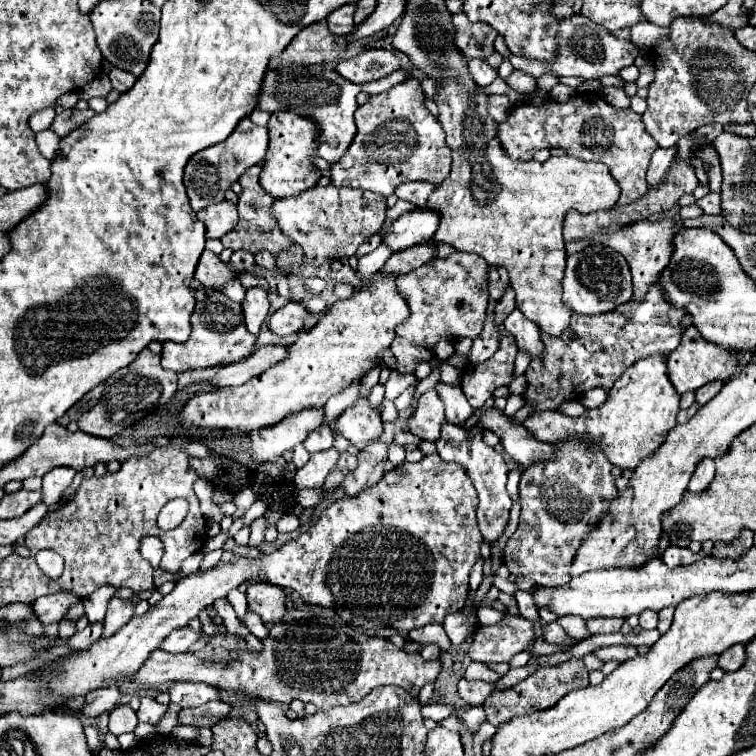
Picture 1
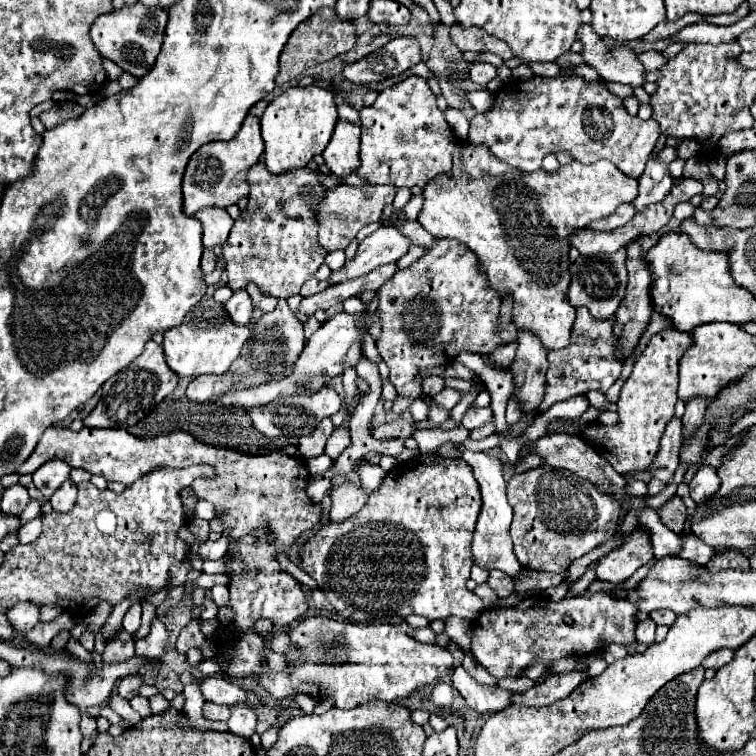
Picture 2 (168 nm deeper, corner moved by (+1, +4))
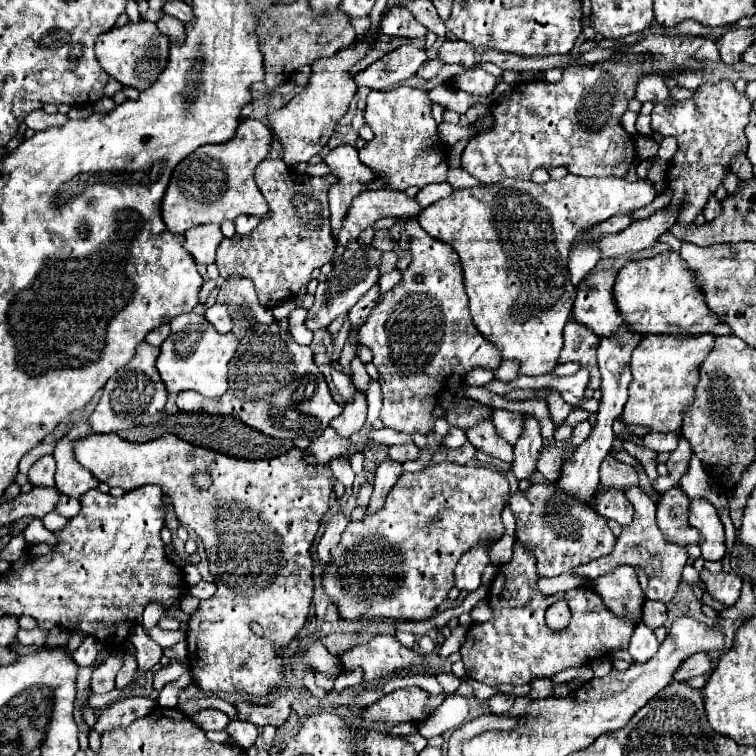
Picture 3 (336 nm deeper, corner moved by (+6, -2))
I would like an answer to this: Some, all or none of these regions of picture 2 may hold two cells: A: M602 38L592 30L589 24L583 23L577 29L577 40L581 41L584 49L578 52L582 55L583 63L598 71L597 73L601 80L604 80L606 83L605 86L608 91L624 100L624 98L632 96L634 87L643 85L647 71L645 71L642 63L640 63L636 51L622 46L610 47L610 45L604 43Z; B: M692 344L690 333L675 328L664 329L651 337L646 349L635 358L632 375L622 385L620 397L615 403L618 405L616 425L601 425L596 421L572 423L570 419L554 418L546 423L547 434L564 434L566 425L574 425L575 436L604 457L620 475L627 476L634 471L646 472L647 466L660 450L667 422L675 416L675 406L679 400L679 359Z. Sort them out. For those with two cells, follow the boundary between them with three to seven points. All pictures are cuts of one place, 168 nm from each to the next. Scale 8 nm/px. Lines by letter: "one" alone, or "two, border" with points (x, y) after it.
A: two, border (606, 83), (608, 81), (627, 83), (632, 88)
B: one

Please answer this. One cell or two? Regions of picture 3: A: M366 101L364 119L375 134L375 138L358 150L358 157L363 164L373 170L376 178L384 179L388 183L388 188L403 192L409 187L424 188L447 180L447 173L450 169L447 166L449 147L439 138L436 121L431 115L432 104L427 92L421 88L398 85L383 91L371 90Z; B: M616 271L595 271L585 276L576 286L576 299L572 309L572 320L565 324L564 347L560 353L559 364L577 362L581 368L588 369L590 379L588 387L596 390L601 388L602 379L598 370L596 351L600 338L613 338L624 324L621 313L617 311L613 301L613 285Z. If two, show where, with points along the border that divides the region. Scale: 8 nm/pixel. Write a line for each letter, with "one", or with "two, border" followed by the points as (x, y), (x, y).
A: one
B: two, border (572, 320), (575, 319), (583, 323), (599, 338)

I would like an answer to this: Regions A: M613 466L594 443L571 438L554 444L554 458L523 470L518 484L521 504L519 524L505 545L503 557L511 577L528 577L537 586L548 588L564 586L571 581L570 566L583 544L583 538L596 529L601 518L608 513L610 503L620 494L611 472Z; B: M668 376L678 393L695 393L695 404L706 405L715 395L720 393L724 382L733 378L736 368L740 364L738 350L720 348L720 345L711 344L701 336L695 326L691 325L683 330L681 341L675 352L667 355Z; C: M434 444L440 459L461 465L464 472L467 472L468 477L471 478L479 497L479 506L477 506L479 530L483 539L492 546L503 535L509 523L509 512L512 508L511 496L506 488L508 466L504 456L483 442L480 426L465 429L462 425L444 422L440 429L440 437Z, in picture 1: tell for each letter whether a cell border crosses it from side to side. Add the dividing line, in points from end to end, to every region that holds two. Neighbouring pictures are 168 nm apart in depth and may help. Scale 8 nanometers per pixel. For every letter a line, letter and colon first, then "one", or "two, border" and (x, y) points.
A: one
B: two, border (723, 382), (713, 380), (693, 391)
C: one

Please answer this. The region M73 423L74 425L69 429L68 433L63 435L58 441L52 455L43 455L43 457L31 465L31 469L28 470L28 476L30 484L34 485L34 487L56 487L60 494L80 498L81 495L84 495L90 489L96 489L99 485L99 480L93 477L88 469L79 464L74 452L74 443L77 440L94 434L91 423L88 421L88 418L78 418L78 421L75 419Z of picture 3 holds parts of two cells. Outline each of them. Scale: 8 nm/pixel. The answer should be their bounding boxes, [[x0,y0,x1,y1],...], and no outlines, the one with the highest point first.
[[52,418,99,498],[28,455,56,487]]

